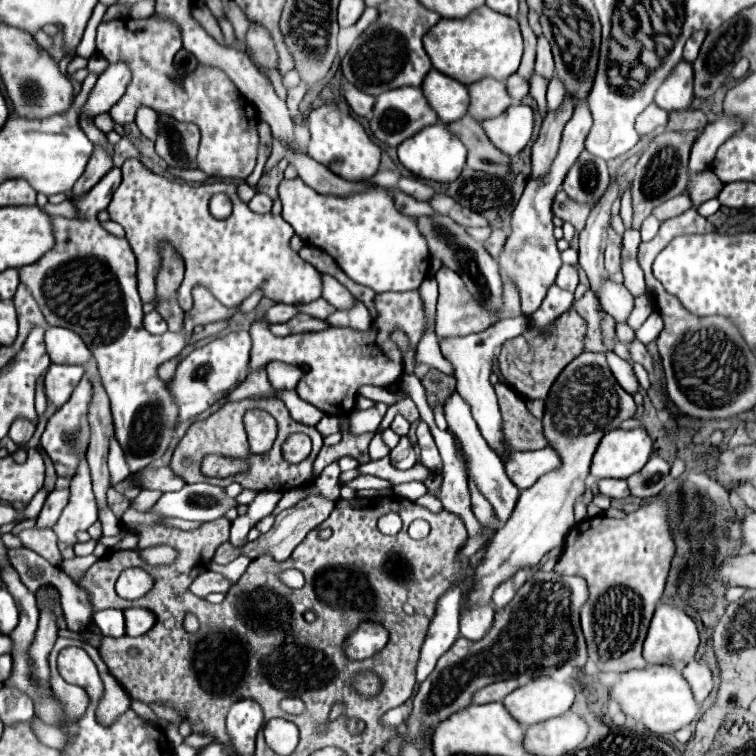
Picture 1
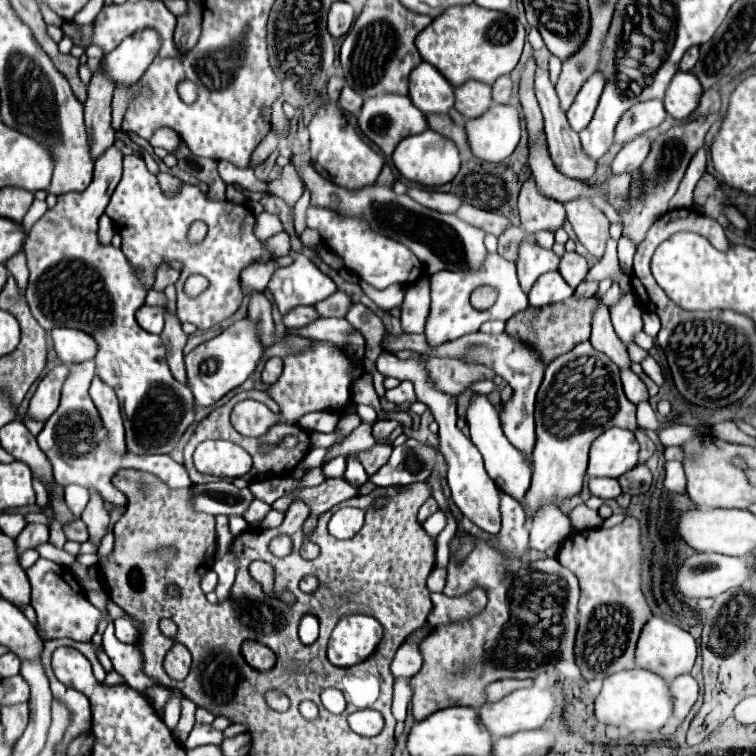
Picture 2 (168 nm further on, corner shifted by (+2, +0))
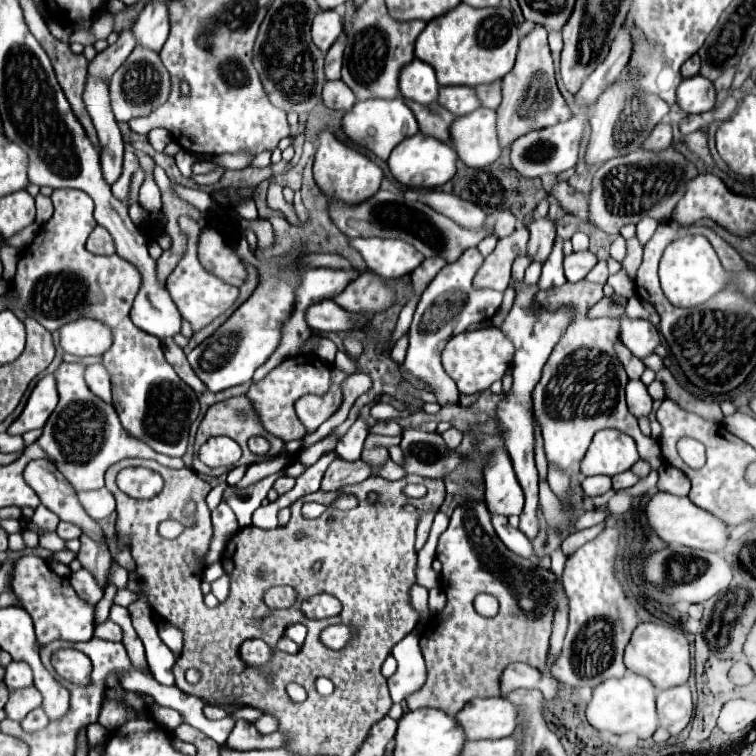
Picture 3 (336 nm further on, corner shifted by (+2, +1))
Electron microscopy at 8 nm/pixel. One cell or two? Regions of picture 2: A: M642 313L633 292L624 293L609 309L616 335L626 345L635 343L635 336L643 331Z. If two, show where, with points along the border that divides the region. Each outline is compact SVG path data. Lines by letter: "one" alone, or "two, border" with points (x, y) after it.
A: one

